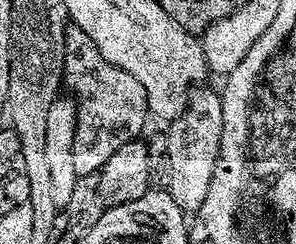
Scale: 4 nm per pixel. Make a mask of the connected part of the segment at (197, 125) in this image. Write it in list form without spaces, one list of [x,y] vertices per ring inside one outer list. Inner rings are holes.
[[[197,85],[188,93],[185,110],[175,119],[168,120],[165,131],[165,159],[169,162],[169,196],[186,213],[196,213],[207,197],[213,169],[219,157],[219,145],[223,131],[221,97],[216,90]]]

